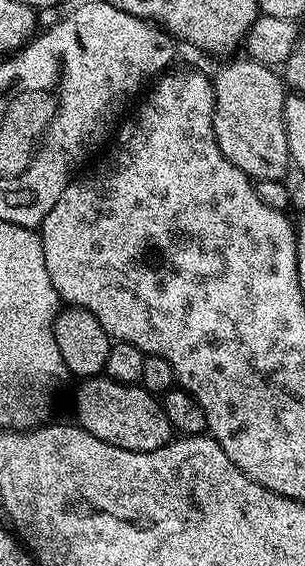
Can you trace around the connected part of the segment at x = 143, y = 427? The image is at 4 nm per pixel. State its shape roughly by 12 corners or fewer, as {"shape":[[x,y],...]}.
{"shape":[[106,376],[78,385],[74,421],[129,452],[173,431],[162,401]]}

